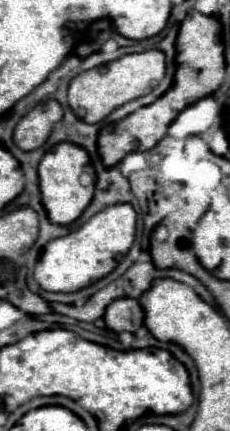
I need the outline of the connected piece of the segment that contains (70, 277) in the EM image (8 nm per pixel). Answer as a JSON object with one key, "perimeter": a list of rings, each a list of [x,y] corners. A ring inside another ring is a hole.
{"perimeter":[[[111,205],[103,211],[95,213],[83,227],[77,231],[49,241],[45,245],[41,259],[35,267],[35,281],[43,291],[53,293],[73,293],[89,287],[91,283],[109,275],[121,259],[127,255],[133,239],[135,239],[135,211],[131,205]]]}

